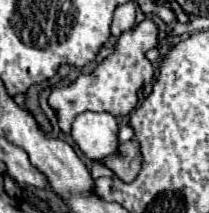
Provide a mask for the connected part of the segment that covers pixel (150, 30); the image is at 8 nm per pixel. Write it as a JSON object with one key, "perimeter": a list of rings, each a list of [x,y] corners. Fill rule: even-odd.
{"perimeter":[[[144,18],[138,26],[124,32],[118,38],[116,50],[110,58],[106,58],[100,66],[94,68],[92,74],[80,76],[74,84],[64,88],[54,88],[48,102],[58,112],[58,122],[64,132],[70,132],[72,118],[84,110],[94,112],[110,112],[112,116],[128,116],[138,104],[138,90],[154,78],[154,68],[146,60],[146,52],[150,48],[158,48],[158,28],[150,18]]]}

